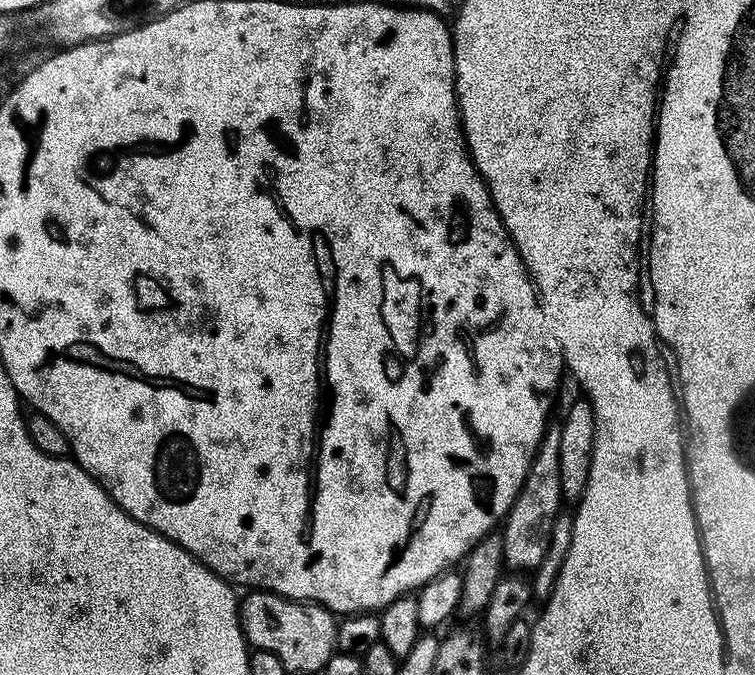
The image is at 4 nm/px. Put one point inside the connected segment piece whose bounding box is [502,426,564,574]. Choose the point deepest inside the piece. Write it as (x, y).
(526, 529)

